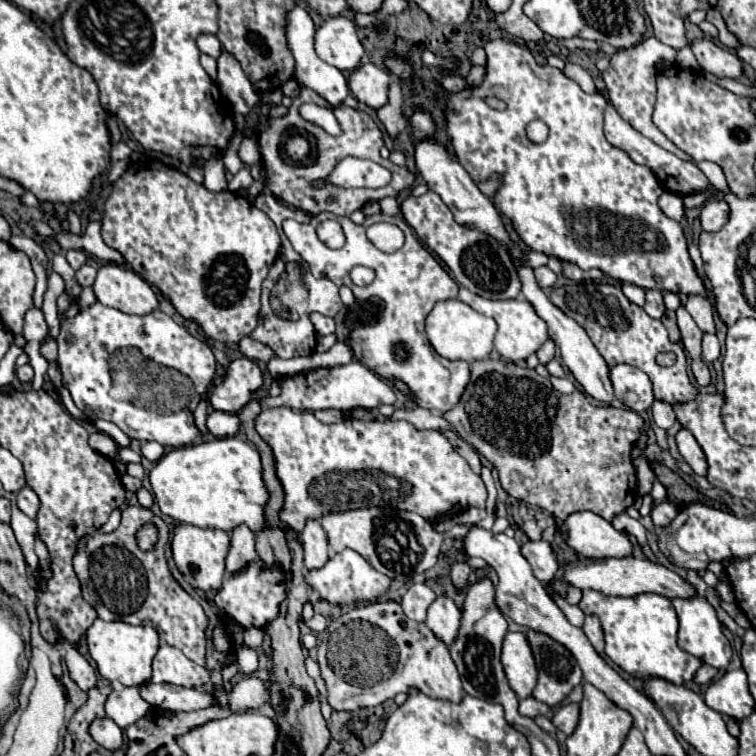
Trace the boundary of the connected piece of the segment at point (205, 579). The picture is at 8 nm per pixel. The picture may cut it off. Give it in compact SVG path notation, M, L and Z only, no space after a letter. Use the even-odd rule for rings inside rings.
M176 524L172 534L172 556L184 580L198 590L216 592L222 588L224 560L230 548L230 534L216 528L198 528L192 524Z

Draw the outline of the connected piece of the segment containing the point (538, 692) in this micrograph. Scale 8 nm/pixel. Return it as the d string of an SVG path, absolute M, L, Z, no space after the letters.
M526 630L526 638L538 668L538 684L532 696L554 708L582 682L582 670L572 652L548 634Z

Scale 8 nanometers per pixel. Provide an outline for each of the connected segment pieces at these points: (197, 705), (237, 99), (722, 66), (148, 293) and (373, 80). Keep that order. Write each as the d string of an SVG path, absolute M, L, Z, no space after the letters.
M144 684L140 686L140 694L142 698L156 706L156 708L164 708L164 710L172 710L172 712L192 712L192 710L200 710L200 708L208 708L212 704L220 704L220 700L216 700L216 696L212 696L212 692L206 690L196 690L196 688L182 688L176 684Z
M228 52L218 58L216 86L220 88L220 94L230 102L234 112L242 114L244 118L260 102L260 96L252 90L252 84L242 72L240 64Z
M706 38L694 40L692 52L694 52L698 64L706 72L710 72L718 78L734 78L736 80L742 76L742 62L738 60L738 56L724 46L714 44L712 40L706 40Z
M102 266L92 288L100 304L126 314L142 316L158 308L158 296L152 286L128 266Z
M366 62L366 64L360 64L350 74L348 86L350 86L352 96L358 102L378 110L378 108L382 108L388 102L390 76L388 76L386 70L374 66L372 62Z

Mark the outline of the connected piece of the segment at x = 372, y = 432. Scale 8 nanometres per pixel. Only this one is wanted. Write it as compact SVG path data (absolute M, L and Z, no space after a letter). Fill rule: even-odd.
M266 408L262 410L262 414L256 418L256 430L258 434L272 446L272 452L274 452L274 458L276 458L276 474L284 486L284 494L286 494L286 502L284 502L284 510L280 512L280 518L286 526L294 528L296 532L302 532L304 528L304 522L306 518L322 518L324 510L326 512L342 512L342 510L352 510L352 508L366 508L366 506L388 506L388 502L394 504L394 508L400 508L400 510L410 510L410 512L416 512L420 514L422 518L426 520L434 520L438 516L444 516L444 514L450 514L460 508L468 508L468 506L478 506L478 508L484 508L486 504L486 486L482 482L482 478L478 474L474 474L468 466L468 462L452 448L452 444L448 442L448 438L438 432L438 430L422 430L418 432L410 422L406 420L388 420L388 422L360 422L360 420L354 420L354 418L346 418L344 422L340 424L322 424L314 418L312 412L300 412L300 410L292 410L292 408Z

